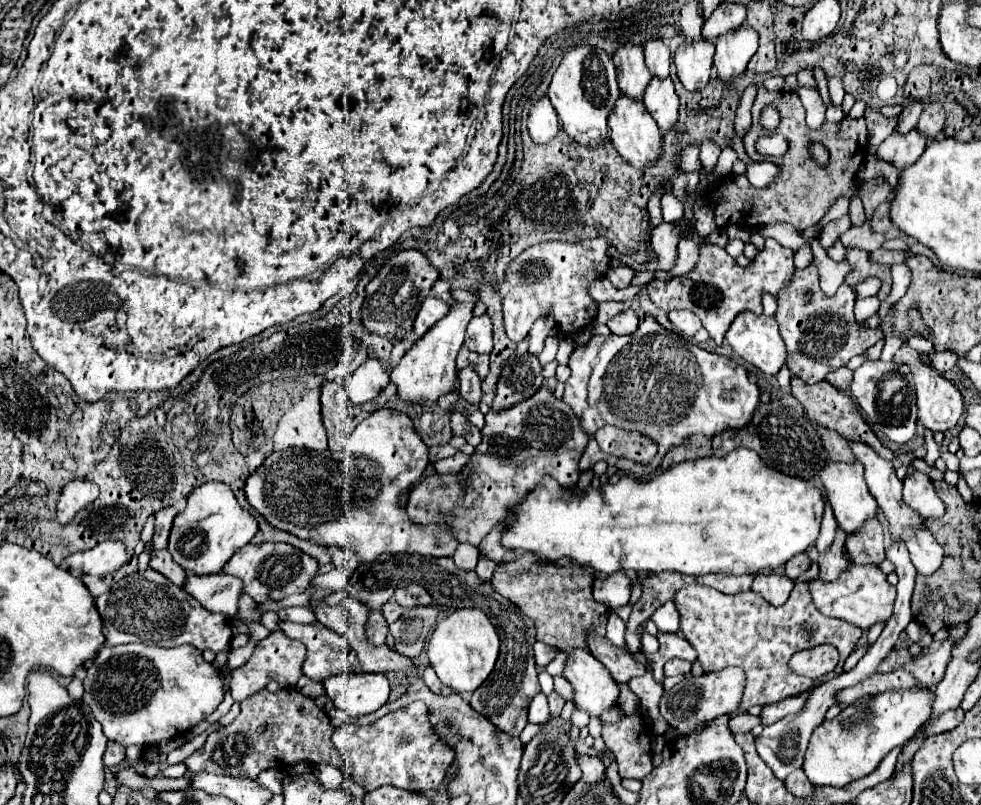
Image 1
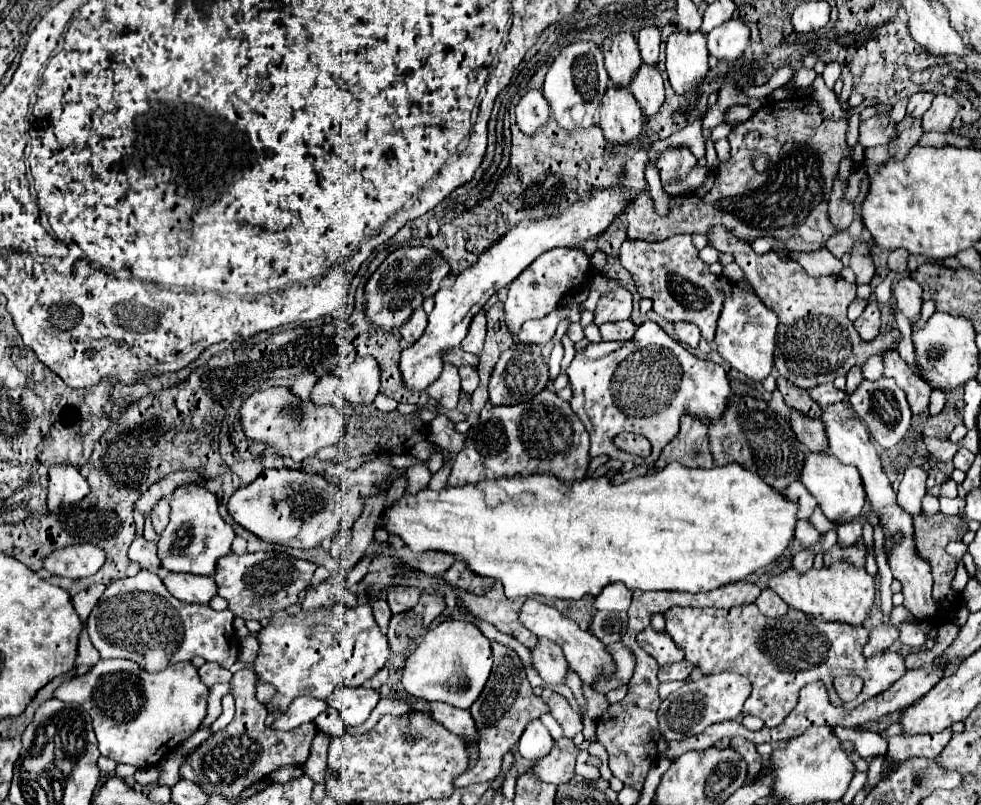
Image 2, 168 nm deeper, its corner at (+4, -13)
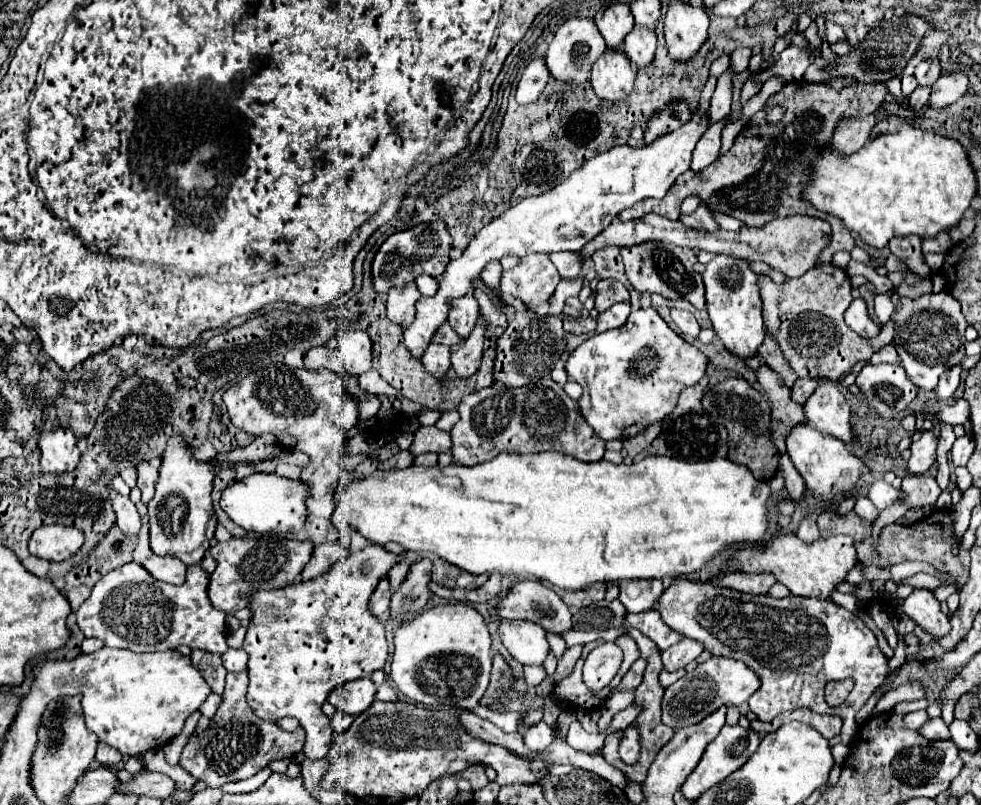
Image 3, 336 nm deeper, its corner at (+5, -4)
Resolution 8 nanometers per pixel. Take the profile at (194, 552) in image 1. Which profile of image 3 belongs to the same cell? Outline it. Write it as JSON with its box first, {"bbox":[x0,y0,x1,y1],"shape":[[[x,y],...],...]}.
{"bbox":[147,435,217,565],"shape":[[[173,435],[161,455],[159,479],[155,495],[147,503],[151,551],[155,555],[173,555],[185,565],[201,563],[215,533],[215,513],[211,505],[211,489],[217,471],[215,461],[197,461],[181,435]]]}

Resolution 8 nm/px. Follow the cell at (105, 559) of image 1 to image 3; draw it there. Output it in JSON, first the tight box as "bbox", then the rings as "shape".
{"bbox":[29,525,83,561],"shape":[[[41,525],[31,533],[29,553],[47,561],[63,561],[79,551],[83,531],[73,525]]]}

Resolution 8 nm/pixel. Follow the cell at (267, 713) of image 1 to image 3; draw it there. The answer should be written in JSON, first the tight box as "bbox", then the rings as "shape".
{"bbox":[179,671,305,787],"shape":[[[247,671],[229,673],[225,691],[221,695],[223,701],[217,713],[211,717],[209,727],[203,733],[191,737],[183,747],[179,765],[195,779],[205,781],[209,787],[221,787],[229,781],[247,779],[257,771],[265,769],[271,761],[293,757],[303,749],[305,733],[301,727],[293,733],[287,733],[277,723],[269,723],[255,717],[255,713],[251,713],[251,707],[247,705],[245,693],[247,693]]]}

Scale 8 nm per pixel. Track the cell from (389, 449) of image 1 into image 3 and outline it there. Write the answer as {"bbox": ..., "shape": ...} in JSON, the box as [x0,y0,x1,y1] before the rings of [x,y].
{"bbox":[219,473,309,533],"shape":[[[253,473],[227,487],[221,495],[219,505],[229,519],[233,519],[237,525],[241,525],[247,531],[287,533],[303,527],[307,517],[307,507],[305,507],[307,495],[309,495],[309,487],[301,481],[291,481],[285,477],[277,477],[273,473]]]}

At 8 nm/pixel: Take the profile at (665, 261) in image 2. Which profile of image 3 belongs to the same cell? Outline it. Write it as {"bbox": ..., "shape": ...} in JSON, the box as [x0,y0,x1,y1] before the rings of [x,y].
{"bbox":[621,241,705,315],"shape":[[[647,241],[639,243],[633,247],[623,247],[621,257],[625,263],[625,275],[629,283],[641,291],[641,293],[657,293],[663,295],[665,299],[687,299],[695,309],[699,309],[703,315],[705,311],[705,301],[703,301],[703,279],[693,271],[695,253],[689,247],[679,247],[673,243],[659,243],[659,241]]]}

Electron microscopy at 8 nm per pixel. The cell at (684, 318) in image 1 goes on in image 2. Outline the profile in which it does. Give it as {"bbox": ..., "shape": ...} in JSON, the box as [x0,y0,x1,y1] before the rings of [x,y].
{"bbox":[674,322,700,348],"shape":[[[676,322],[674,328],[676,328],[676,338],[678,338],[678,342],[686,344],[688,348],[696,348],[696,346],[698,346],[698,342],[700,342],[700,330],[698,330],[694,324]]]}

